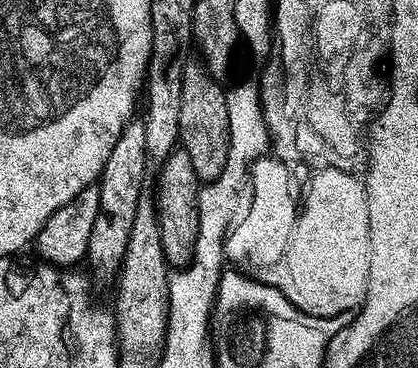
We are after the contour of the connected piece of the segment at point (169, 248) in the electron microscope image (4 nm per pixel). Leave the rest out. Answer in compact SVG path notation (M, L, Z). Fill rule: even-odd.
M176 148L168 157L161 159L158 170L158 223L160 224L160 244L164 248L164 256L171 267L181 268L190 261L194 254L194 244L198 235L198 192L200 183L196 176L196 168L192 168L192 159L183 148Z

